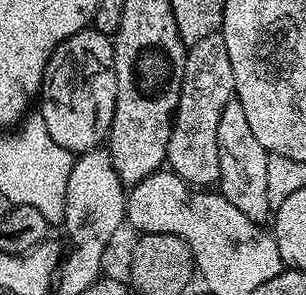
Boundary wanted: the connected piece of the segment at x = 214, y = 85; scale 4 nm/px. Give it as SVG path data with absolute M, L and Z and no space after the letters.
M218 32L188 47L181 95L167 144L167 166L194 188L212 187L220 179L217 143L219 116L223 116L223 108L234 98L231 56L227 56L224 36Z

